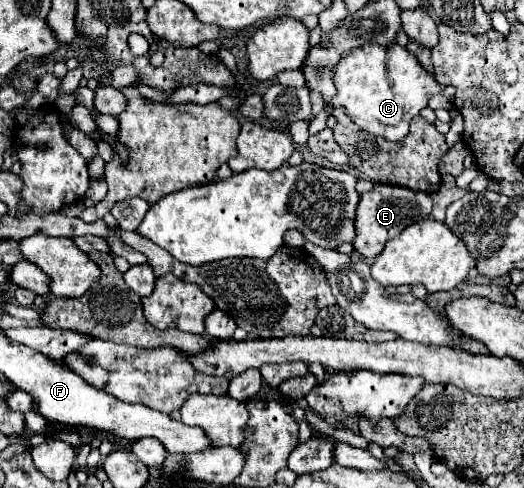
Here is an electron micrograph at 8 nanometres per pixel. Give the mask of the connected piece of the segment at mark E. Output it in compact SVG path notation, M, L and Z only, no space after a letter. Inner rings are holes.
M375 183L371 191L367 191L359 197L359 205L355 211L355 239L351 245L363 257L373 259L383 251L383 247L389 239L397 237L409 225L413 225L421 219L427 219L431 215L431 207L433 207L433 201L431 201L429 193Z

